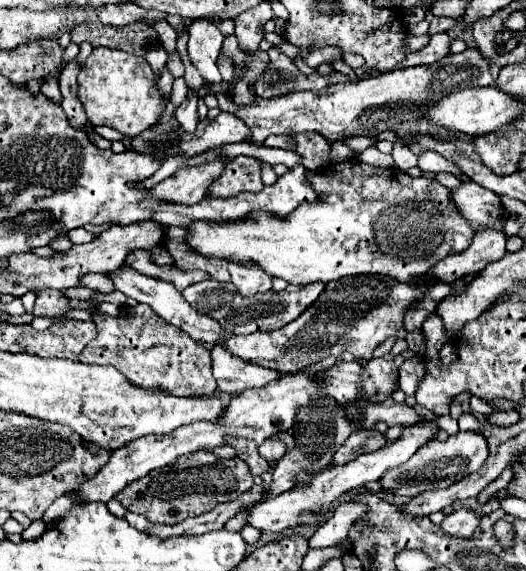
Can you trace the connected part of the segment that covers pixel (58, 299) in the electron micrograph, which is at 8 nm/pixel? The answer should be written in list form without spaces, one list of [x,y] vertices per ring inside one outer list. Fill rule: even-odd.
[[[47,288],[47,290],[43,290],[43,292],[37,294],[35,308],[33,308],[33,316],[61,318],[61,316],[65,316],[69,310],[73,310],[69,302],[71,302],[71,300],[69,300],[67,296],[63,296],[61,290]]]

